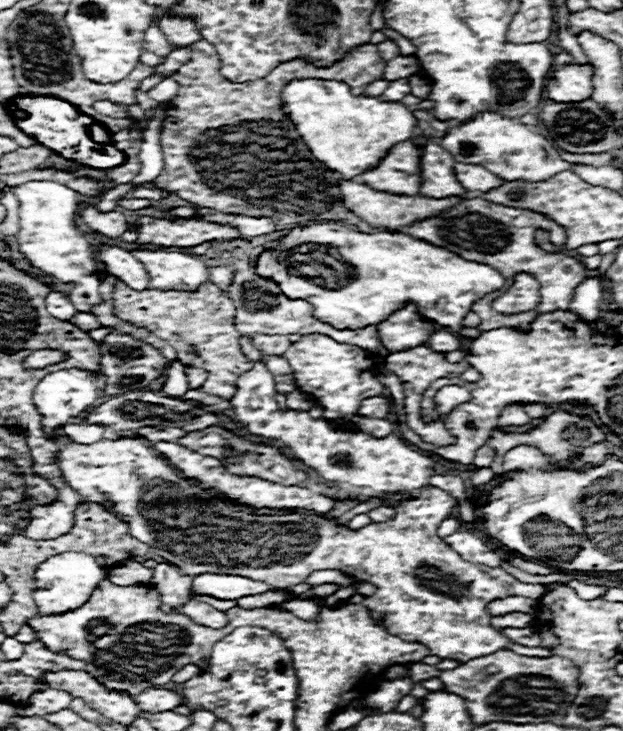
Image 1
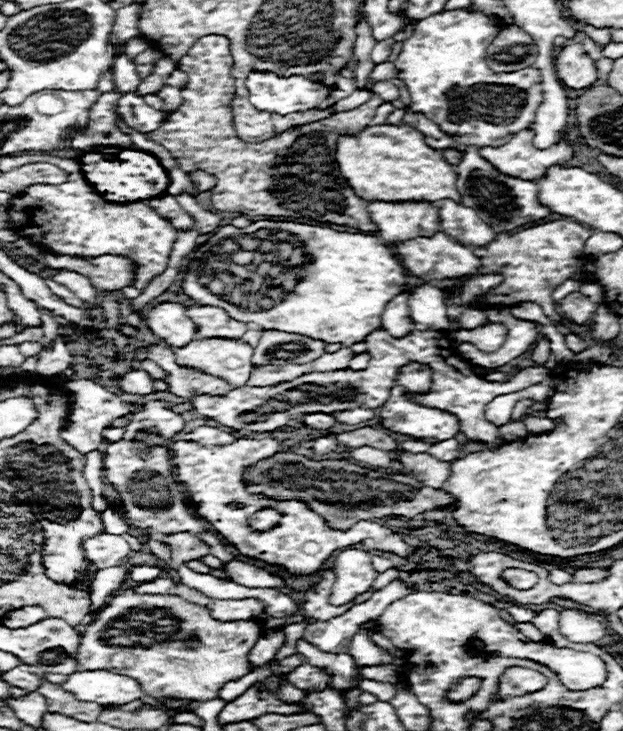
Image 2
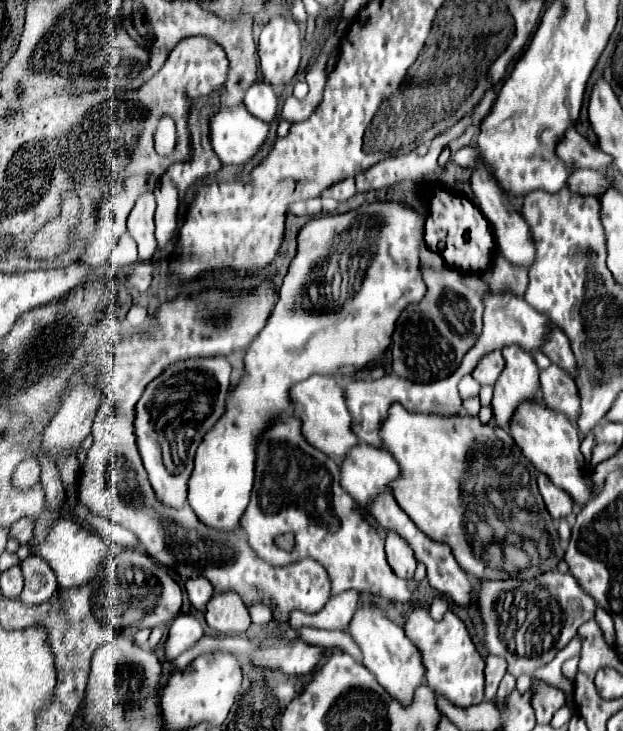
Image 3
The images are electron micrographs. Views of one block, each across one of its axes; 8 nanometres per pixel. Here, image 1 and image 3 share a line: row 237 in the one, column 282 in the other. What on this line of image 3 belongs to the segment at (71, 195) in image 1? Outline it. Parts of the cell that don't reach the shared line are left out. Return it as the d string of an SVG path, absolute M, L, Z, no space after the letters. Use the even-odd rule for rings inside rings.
M288 18L270 20L258 38L258 62L264 82L286 84L294 78L302 52L302 30Z

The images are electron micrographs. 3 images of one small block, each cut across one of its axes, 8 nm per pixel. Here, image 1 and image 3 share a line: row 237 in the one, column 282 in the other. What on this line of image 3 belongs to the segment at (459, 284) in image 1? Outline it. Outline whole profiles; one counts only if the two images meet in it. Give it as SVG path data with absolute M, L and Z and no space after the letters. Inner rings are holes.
M375 201L369 207L363 207L361 211L356 210L339 214L316 216L308 221L308 224L300 230L298 234L298 254L292 258L290 270L283 279L278 292L277 302L273 312L268 318L266 328L260 332L258 338L254 340L244 356L246 364L246 374L242 376L240 384L234 388L234 394L230 402L226 404L226 412L222 418L212 426L212 430L204 436L202 444L196 450L194 458L194 472L188 482L188 504L200 518L210 528L218 530L234 530L238 526L238 520L242 512L246 510L250 502L250 492L254 484L254 460L256 460L256 442L262 430L268 426L268 422L284 412L290 406L288 400L288 388L294 382L306 380L312 374L354 374L368 362L378 360L384 350L390 344L390 336L396 324L396 318L400 312L418 300L422 300L426 286L420 276L420 262L418 262L418 248L422 244L422 232L424 232L424 216L418 216L410 207L394 201ZM350 226L363 226L378 230L378 244L371 248L371 260L366 274L362 280L362 288L354 292L346 304L320 304L314 302L308 294L312 282L316 282L319 270L330 252L337 250L337 244L342 240L350 240Z

